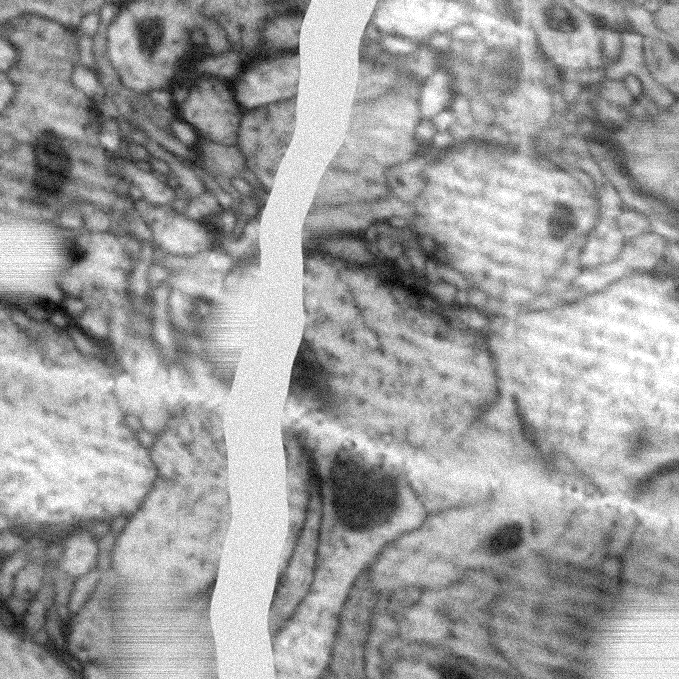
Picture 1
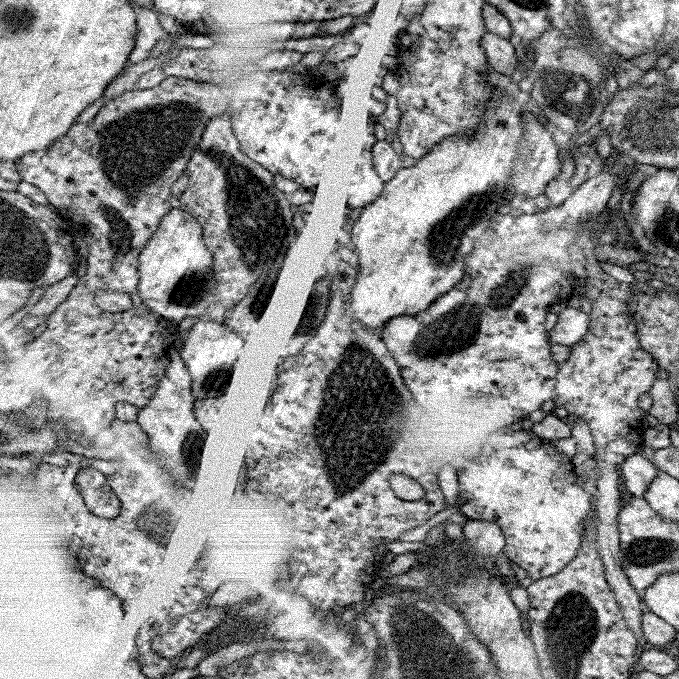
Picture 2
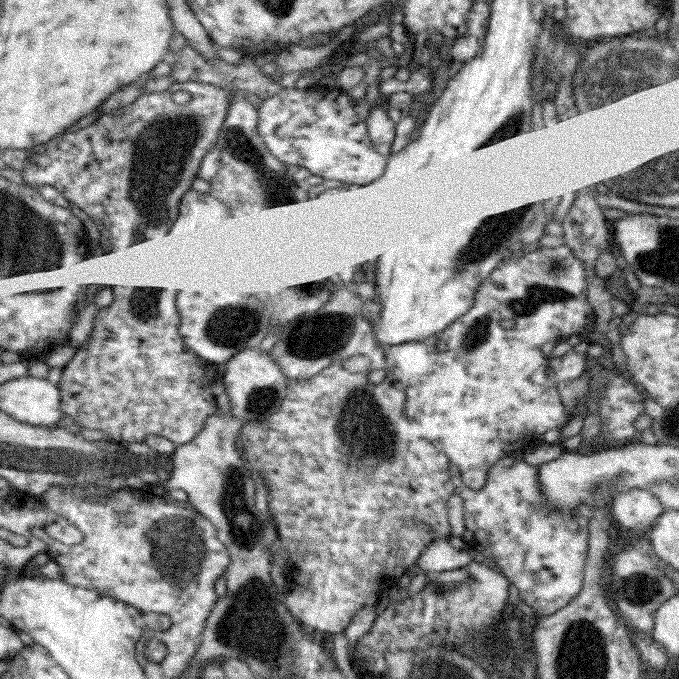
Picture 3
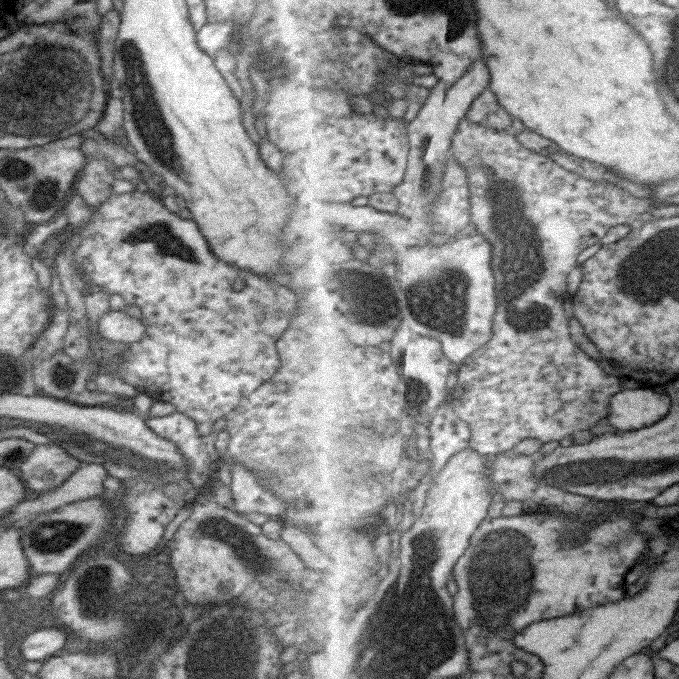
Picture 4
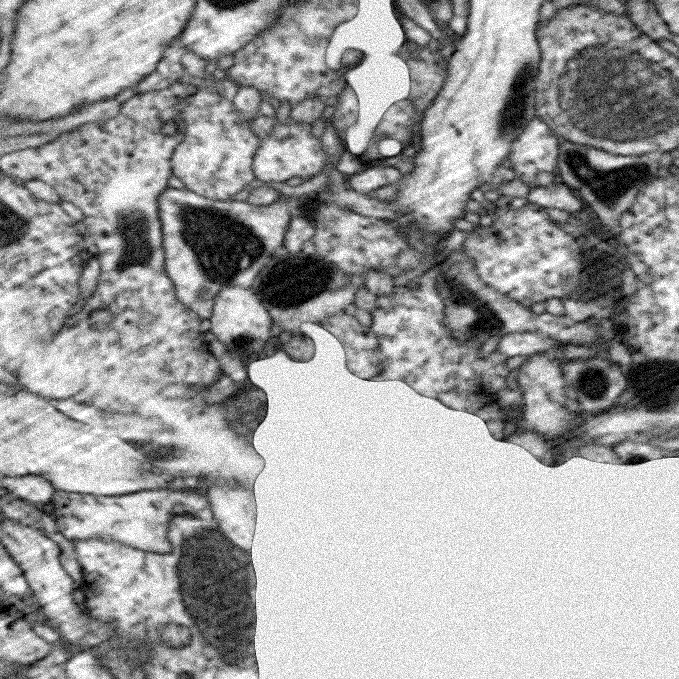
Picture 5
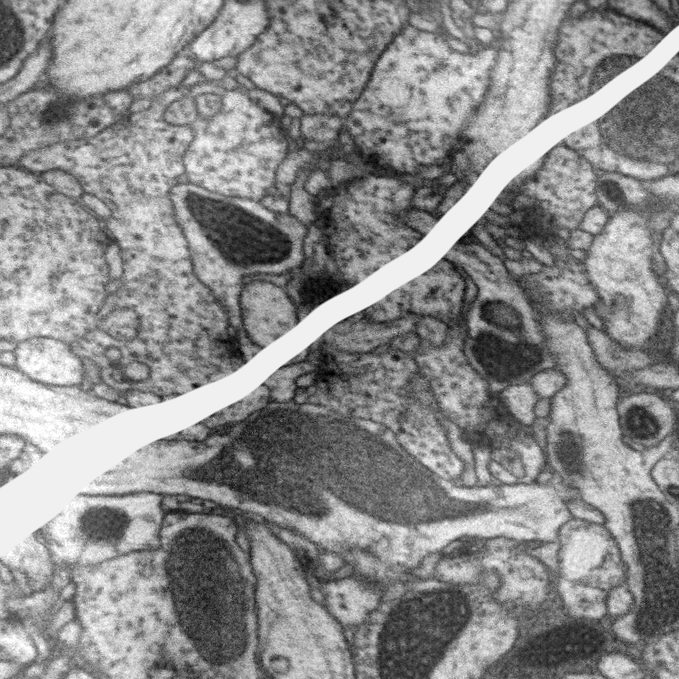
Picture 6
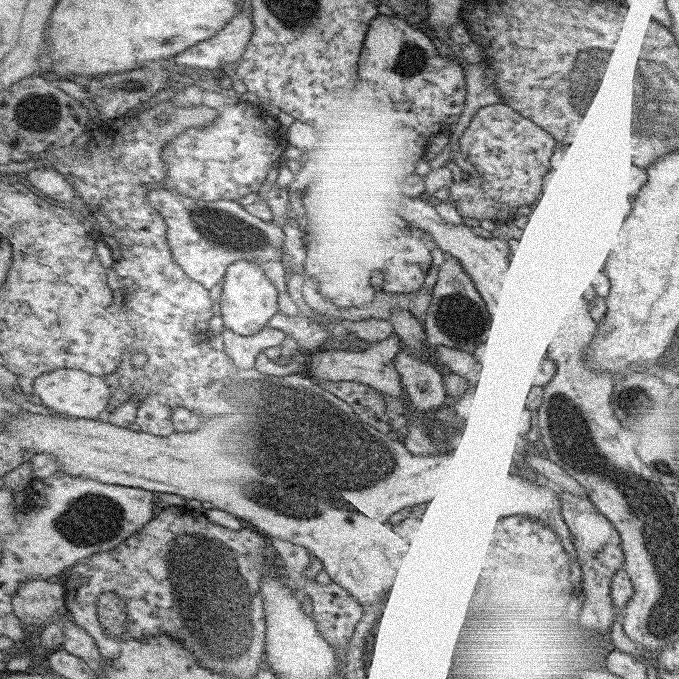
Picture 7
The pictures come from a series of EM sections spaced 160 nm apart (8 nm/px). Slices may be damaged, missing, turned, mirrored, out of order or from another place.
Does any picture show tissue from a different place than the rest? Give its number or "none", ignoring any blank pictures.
1

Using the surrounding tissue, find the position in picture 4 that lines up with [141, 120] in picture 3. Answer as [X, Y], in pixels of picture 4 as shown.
[532, 165]

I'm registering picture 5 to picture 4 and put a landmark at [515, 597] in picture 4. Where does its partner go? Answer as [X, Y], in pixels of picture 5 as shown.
[191, 591]

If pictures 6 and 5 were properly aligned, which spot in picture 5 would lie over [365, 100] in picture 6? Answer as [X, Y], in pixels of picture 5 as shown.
[350, 101]

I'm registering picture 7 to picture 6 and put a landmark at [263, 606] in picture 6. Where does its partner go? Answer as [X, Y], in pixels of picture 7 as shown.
[255, 606]

